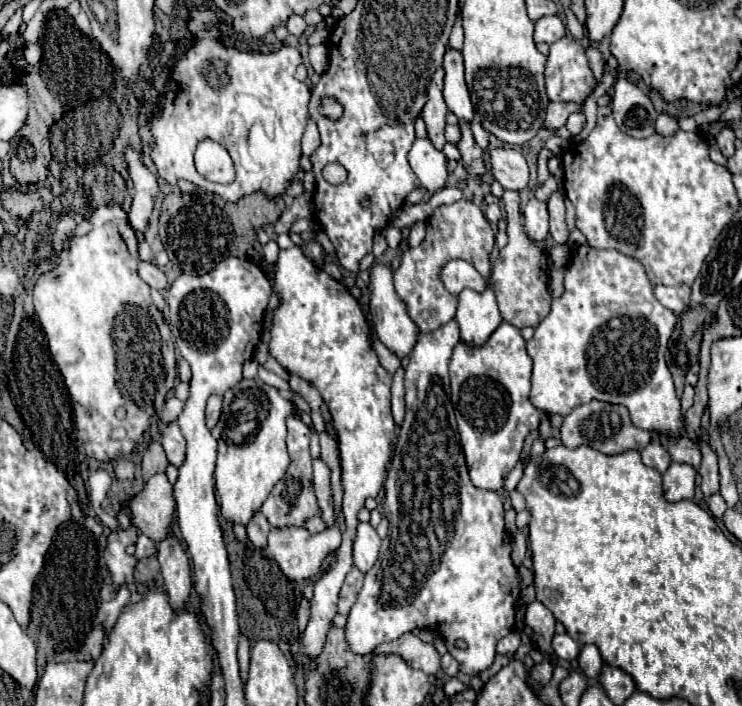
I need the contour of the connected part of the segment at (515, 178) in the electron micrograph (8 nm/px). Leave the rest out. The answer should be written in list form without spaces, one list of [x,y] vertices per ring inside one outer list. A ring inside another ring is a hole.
[[[491,148],[489,168],[495,180],[505,190],[523,192],[529,184],[529,168],[527,168],[525,156],[515,148]]]

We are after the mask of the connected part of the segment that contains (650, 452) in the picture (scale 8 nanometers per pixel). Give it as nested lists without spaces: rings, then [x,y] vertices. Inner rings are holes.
[[[653,438],[653,440],[649,442],[649,446],[641,452],[641,458],[643,458],[643,464],[645,464],[645,466],[655,468],[655,470],[659,470],[661,474],[671,466],[671,456],[669,456],[667,448],[665,448],[657,438]]]

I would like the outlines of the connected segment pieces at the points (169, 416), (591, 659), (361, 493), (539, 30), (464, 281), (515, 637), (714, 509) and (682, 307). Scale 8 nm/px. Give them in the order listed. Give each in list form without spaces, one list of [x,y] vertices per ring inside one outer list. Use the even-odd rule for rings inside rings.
[[[169,398],[167,400],[167,404],[165,404],[165,410],[163,410],[163,420],[165,422],[173,422],[173,420],[177,420],[177,416],[183,412],[183,408],[185,408],[185,404],[179,400],[179,398]]]
[[[583,646],[579,654],[579,668],[587,678],[599,678],[603,670],[603,658],[595,646]]]
[[[299,246],[279,252],[273,292],[281,302],[273,312],[269,354],[289,374],[297,374],[319,390],[329,406],[341,454],[341,482],[345,492],[343,542],[335,552],[335,562],[315,582],[311,618],[301,638],[305,654],[317,656],[323,648],[329,622],[337,614],[341,584],[353,568],[353,540],[359,526],[357,512],[365,506],[367,498],[377,498],[385,484],[387,462],[391,460],[395,438],[395,422],[391,416],[391,374],[379,364],[371,348],[367,334],[369,326],[359,302],[341,282],[315,268]]]
[[[545,16],[535,22],[535,42],[537,44],[539,42],[553,44],[555,40],[559,40],[563,36],[565,36],[565,26],[559,20],[559,16]]]
[[[463,260],[447,262],[441,272],[441,280],[445,288],[455,296],[459,296],[465,288],[471,288],[473,292],[483,292],[487,288],[487,280]]]
[[[511,632],[511,634],[507,634],[503,640],[499,640],[499,644],[497,644],[497,654],[513,656],[517,648],[519,648],[519,634],[517,634],[517,632]]]
[[[713,494],[711,498],[709,498],[709,510],[711,510],[711,514],[717,518],[717,520],[721,520],[723,518],[723,512],[725,512],[725,500],[719,496],[719,494]]]
[[[687,284],[679,286],[655,286],[655,298],[675,314],[681,314],[689,308],[691,288]]]

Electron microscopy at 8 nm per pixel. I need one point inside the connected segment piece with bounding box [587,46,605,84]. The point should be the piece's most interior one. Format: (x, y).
(596, 61)

